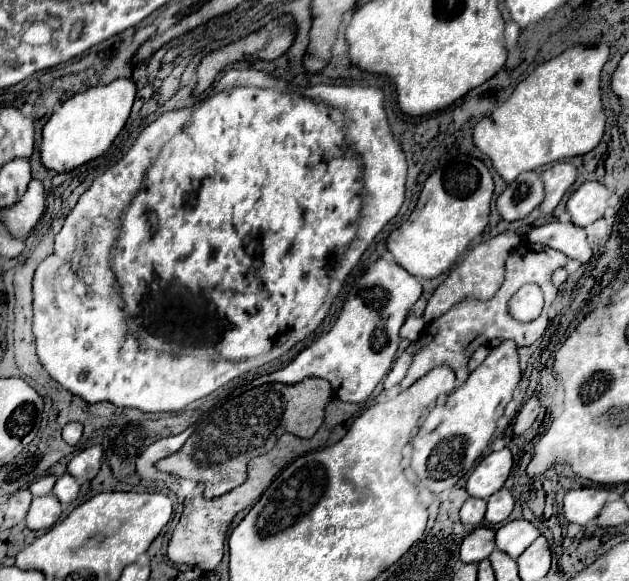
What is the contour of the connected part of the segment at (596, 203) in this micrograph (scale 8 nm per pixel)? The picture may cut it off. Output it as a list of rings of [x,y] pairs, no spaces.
[[[587,181],[577,191],[571,193],[567,201],[567,211],[571,221],[579,227],[587,227],[599,217],[603,217],[607,209],[609,189],[599,181]]]

